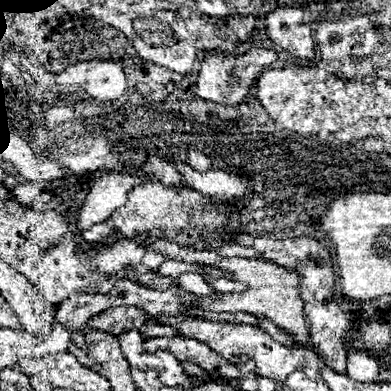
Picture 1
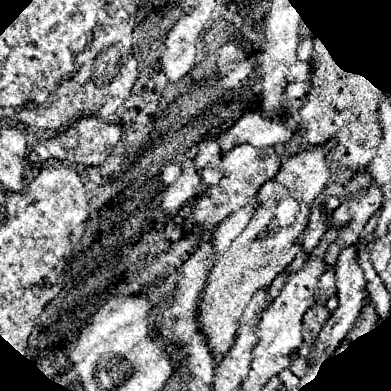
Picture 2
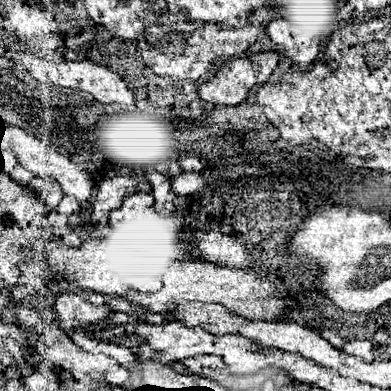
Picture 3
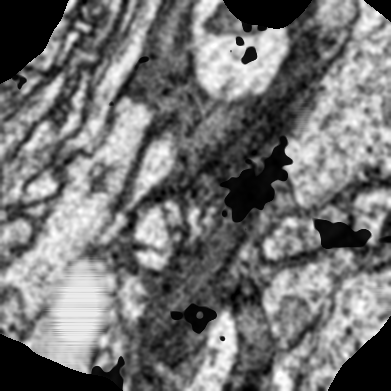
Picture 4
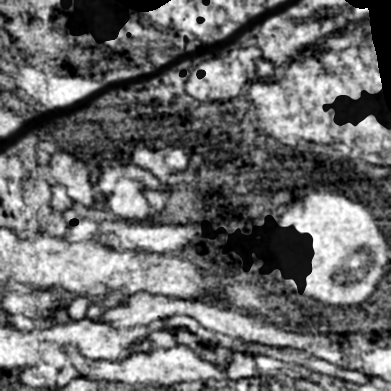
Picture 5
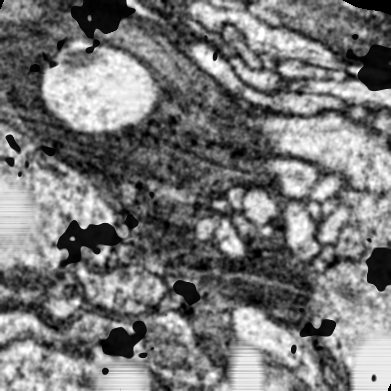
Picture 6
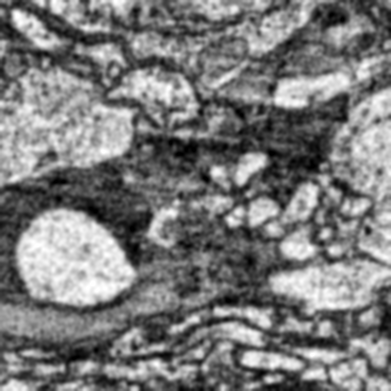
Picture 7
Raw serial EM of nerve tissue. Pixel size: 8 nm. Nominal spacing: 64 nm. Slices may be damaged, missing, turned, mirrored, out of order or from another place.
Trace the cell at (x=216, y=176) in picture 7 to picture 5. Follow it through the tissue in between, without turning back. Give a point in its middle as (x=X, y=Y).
(x=179, y=162)

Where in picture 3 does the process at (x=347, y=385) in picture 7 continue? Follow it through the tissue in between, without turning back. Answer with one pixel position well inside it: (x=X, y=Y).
(x=43, y=383)

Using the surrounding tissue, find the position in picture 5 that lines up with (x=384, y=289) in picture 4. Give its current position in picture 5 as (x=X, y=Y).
(x=252, y=7)

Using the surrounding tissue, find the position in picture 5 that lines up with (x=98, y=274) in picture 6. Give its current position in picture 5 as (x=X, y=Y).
(x=252, y=80)

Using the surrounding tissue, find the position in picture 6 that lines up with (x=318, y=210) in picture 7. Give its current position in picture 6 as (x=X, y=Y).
(x=318, y=227)

